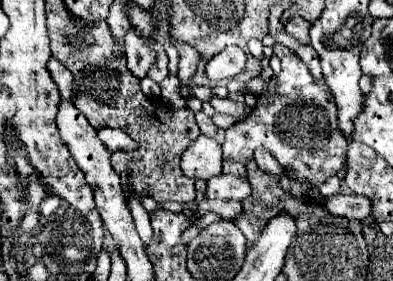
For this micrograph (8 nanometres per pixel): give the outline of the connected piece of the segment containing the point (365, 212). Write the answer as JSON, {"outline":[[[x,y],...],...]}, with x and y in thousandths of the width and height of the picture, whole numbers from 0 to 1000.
{"outline":[[[852,690],[827,712],[827,740],[873,776],[903,776],[903,783],[934,783],[944,769],[944,712],[913,690]]]}

